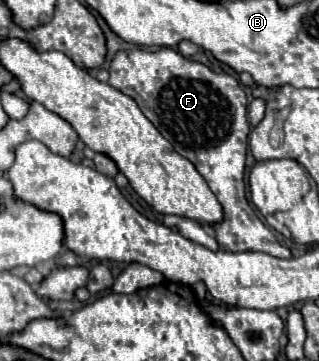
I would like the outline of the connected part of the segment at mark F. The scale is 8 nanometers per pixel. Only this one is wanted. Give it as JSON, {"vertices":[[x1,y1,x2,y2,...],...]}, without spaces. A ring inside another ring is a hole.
{"vertices":[[174,48,160,50,122,50,110,62,108,84,134,98,144,116,158,132,174,144,174,150,188,158,224,208,224,220,214,224,216,240,230,252,258,250,276,258,292,258,290,248,282,246,270,228,256,216,246,200,244,162,248,148,246,92,230,74,216,74,200,62,186,60]]}

